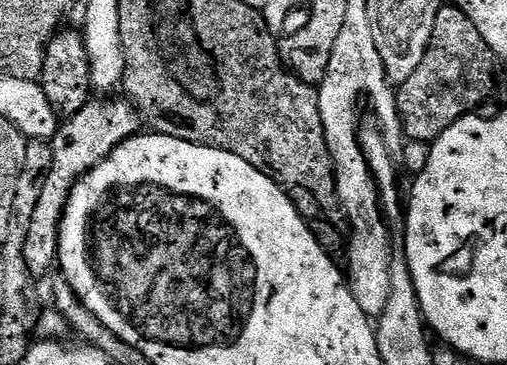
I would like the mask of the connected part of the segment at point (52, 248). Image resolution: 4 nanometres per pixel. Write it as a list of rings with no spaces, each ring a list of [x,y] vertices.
[[[111,98],[92,99],[77,114],[66,117],[49,142],[53,150],[53,162],[49,162],[45,186],[33,213],[33,222],[29,222],[29,235],[25,238],[25,266],[29,266],[32,277],[40,278],[51,267],[56,267],[59,258],[59,227],[63,225],[63,215],[77,182],[86,172],[97,167],[118,144],[125,143],[140,131],[141,117],[129,99],[107,99]]]

